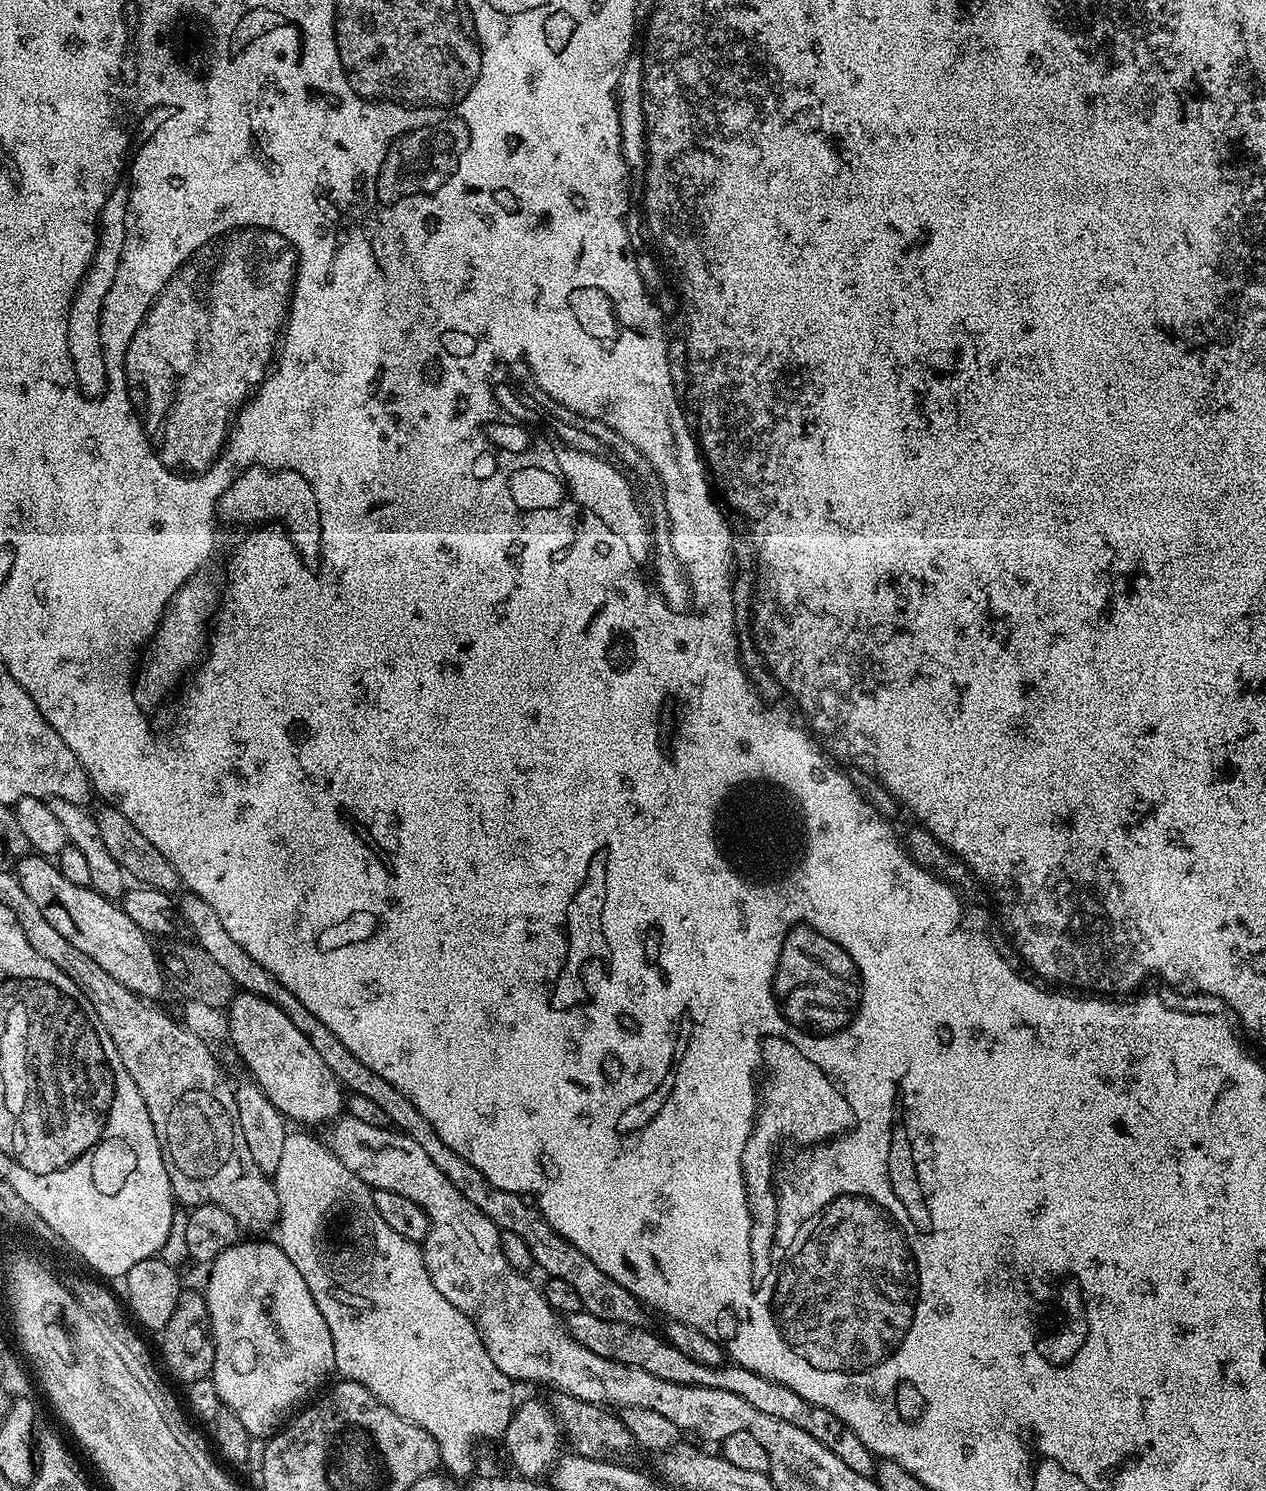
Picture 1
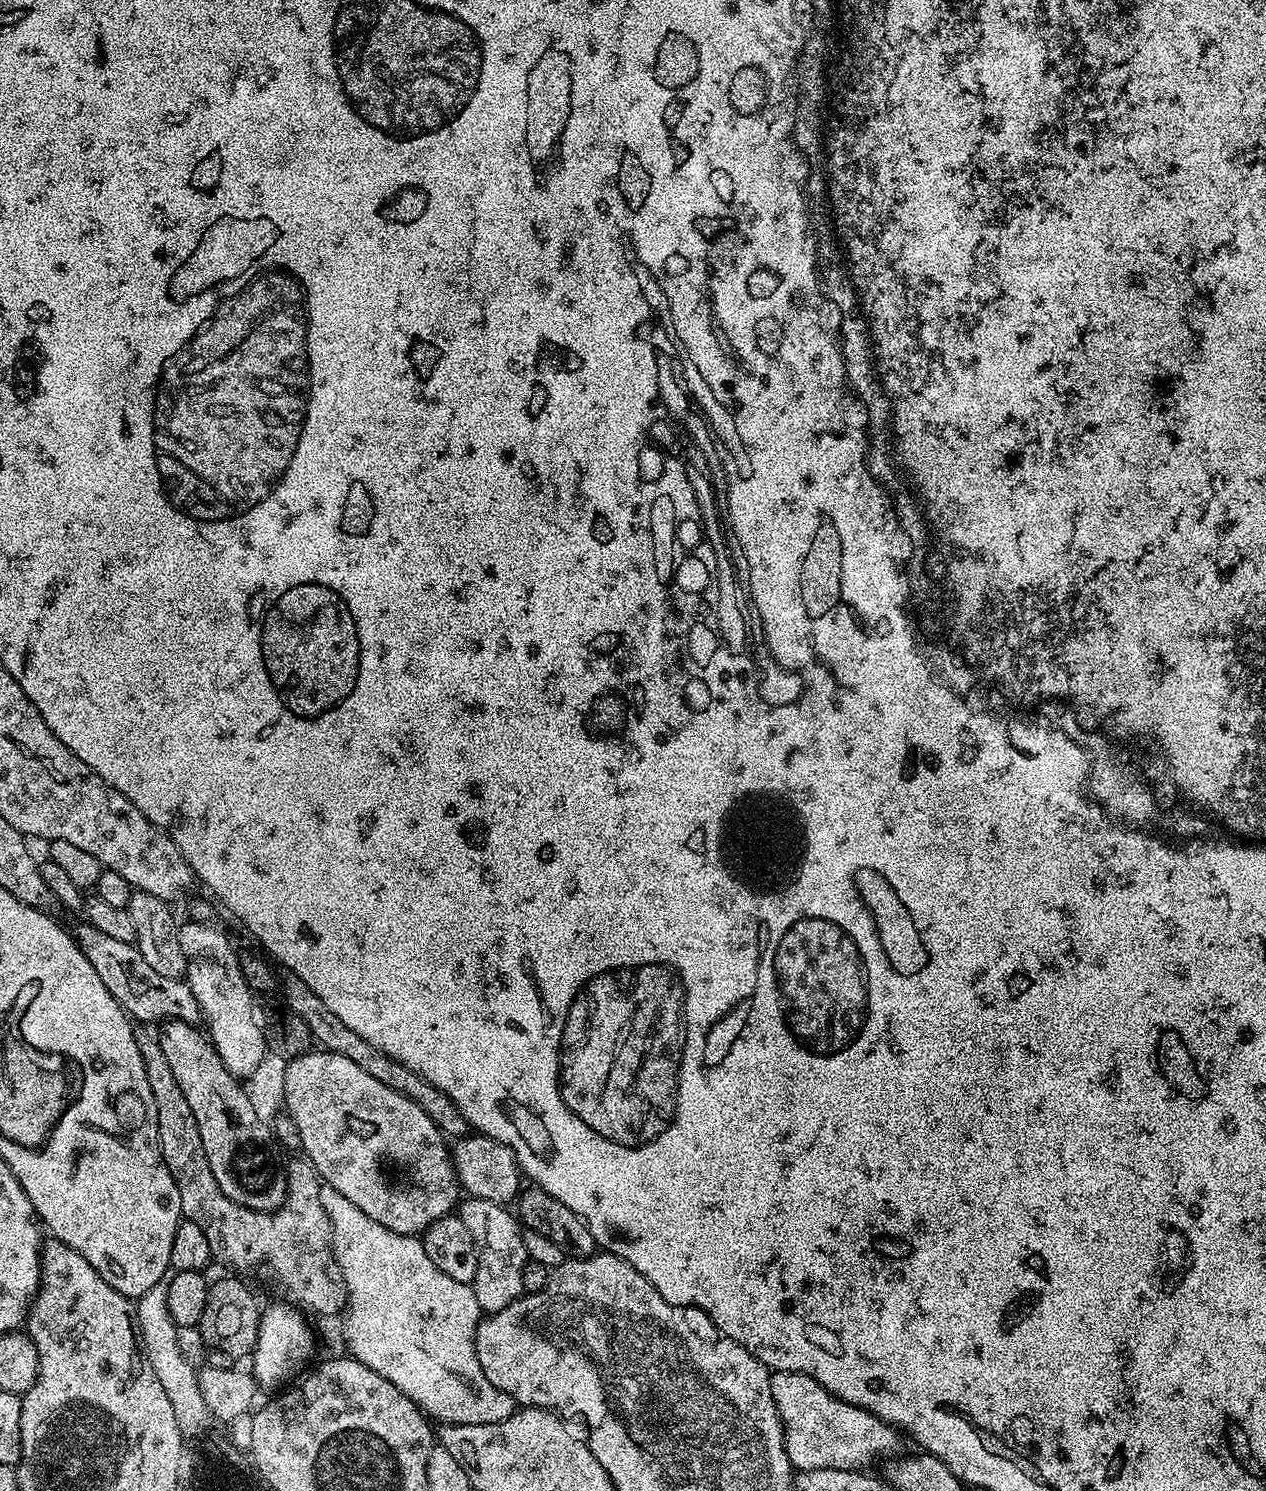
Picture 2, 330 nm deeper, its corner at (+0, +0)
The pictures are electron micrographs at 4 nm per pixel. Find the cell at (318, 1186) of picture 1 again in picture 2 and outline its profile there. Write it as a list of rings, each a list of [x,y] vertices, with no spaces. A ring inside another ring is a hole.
[[[327,1186],[321,1187],[320,1198],[322,1206],[326,1210],[326,1218],[332,1223],[332,1257],[336,1259],[342,1270],[342,1278],[348,1291],[348,1303],[342,1316],[344,1340],[348,1343],[347,1355],[351,1359],[370,1366],[370,1370],[382,1374],[382,1378],[386,1378],[386,1382],[394,1382],[394,1386],[398,1386],[400,1393],[414,1401],[425,1416],[440,1424],[493,1424],[514,1415],[518,1407],[516,1400],[510,1398],[510,1394],[495,1388],[486,1378],[486,1374],[478,1362],[476,1328],[480,1325],[482,1313],[472,1285],[454,1282],[454,1278],[442,1274],[442,1270],[438,1270],[438,1266],[434,1266],[434,1262],[430,1262],[430,1257],[427,1256],[424,1249],[423,1239],[394,1234],[394,1230],[386,1230],[386,1226],[382,1226],[382,1222],[374,1222],[374,1218],[370,1218],[370,1214],[362,1214],[362,1210],[358,1210],[358,1206],[354,1206],[354,1202],[350,1202],[350,1198],[342,1198],[342,1194],[338,1194],[338,1190]]]

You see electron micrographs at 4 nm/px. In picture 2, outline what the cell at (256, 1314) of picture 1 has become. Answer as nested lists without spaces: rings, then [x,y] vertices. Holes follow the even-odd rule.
[[[272,1304],[269,1308],[267,1305],[260,1314],[256,1347],[250,1353],[250,1371],[261,1389],[283,1389],[291,1376],[299,1377],[309,1367],[308,1359],[312,1356],[312,1347],[315,1346],[316,1340],[312,1337],[311,1326],[304,1321],[305,1313],[289,1304]]]

